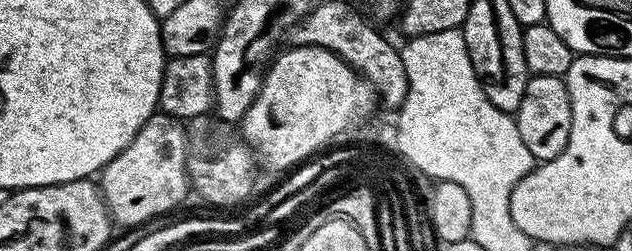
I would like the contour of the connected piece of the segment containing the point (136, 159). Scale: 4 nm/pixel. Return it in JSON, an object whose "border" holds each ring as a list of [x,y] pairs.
{"border":[[[156,111],[133,140],[101,170],[102,177],[103,201],[116,226],[139,225],[151,217],[178,210],[189,196],[184,122],[168,113]]]}

